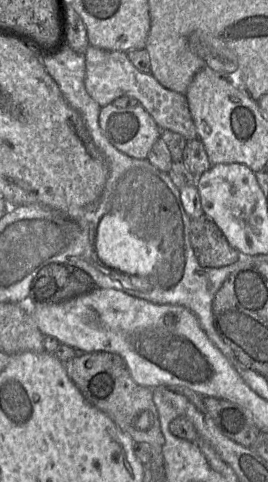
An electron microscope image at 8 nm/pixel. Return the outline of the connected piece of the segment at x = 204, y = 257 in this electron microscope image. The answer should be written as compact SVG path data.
M203 214L190 220L190 243L202 267L219 268L236 263L242 255L234 249L214 221Z

